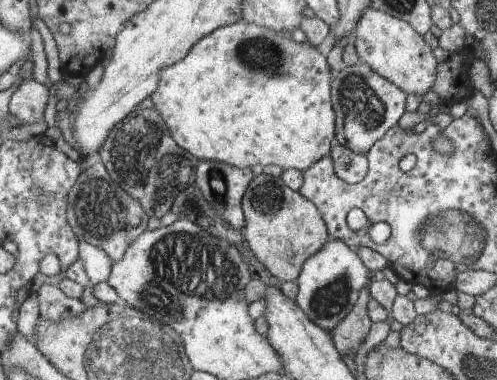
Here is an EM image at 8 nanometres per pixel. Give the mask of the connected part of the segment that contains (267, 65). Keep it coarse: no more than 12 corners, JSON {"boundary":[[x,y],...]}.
{"boundary":[[244,19],[151,96],[199,161],[305,172],[337,144],[332,67]]}

